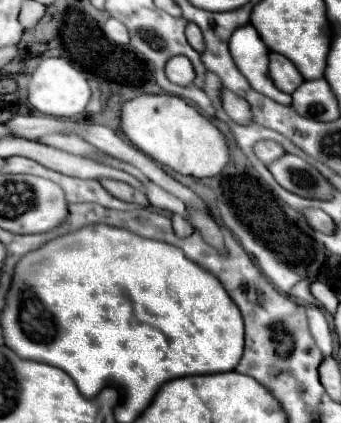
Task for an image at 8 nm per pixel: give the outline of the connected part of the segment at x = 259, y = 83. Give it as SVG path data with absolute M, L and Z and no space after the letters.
M243 25L235 29L229 39L229 51L231 51L231 57L235 59L237 69L245 75L245 79L255 91L263 93L265 97L281 105L291 105L291 95L279 91L267 73L269 49L257 35L255 27Z

